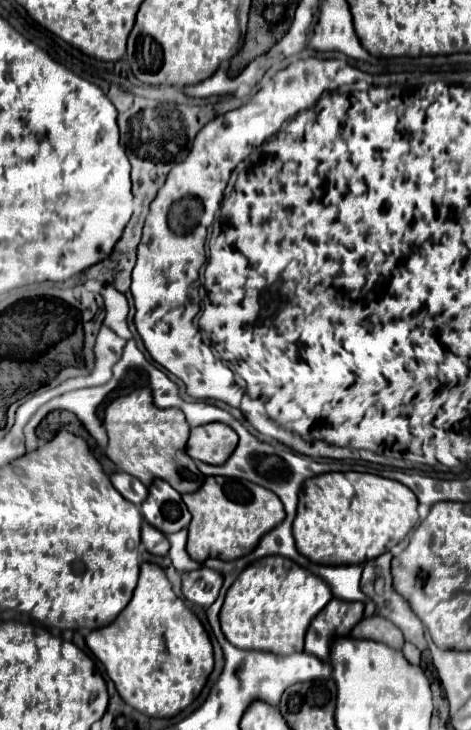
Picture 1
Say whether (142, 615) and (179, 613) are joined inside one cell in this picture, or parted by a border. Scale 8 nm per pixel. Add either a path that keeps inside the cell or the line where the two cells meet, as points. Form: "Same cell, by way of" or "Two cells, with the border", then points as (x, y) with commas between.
Same cell, by way of (160, 612)

